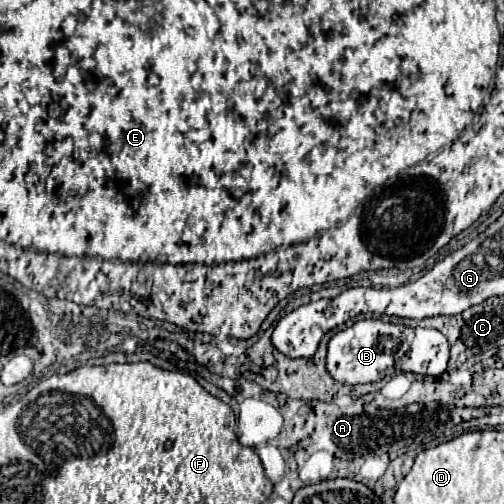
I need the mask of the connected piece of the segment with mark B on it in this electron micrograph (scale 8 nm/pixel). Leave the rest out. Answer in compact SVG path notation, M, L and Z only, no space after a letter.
M366 319L356 321L352 327L344 331L338 331L328 341L326 369L332 375L332 379L344 385L374 383L398 371L440 377L446 371L448 357L450 357L448 341L436 329L406 327L400 323L386 323L380 319Z

